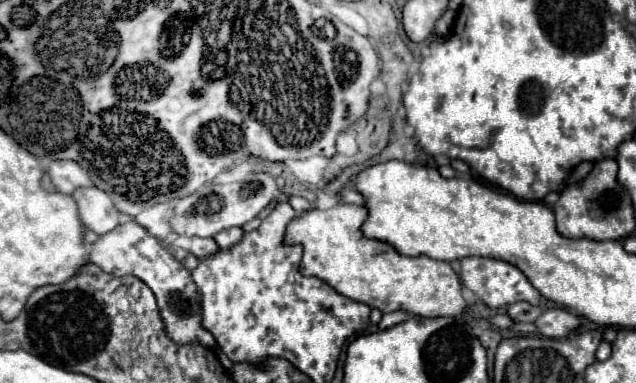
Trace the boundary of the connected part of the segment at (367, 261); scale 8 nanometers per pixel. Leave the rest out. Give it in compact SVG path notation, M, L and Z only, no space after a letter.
M339 203L331 209L301 213L287 227L287 243L303 245L299 271L327 281L337 293L377 307L383 313L405 311L417 317L455 317L467 309L461 293L461 279L451 263L431 257L407 257L387 241L369 239L361 227L367 221L367 207Z

